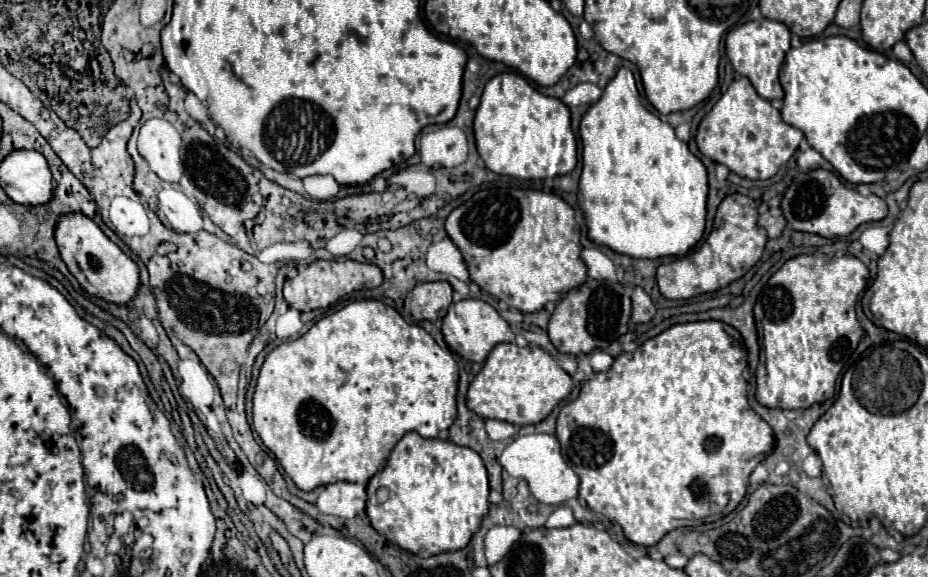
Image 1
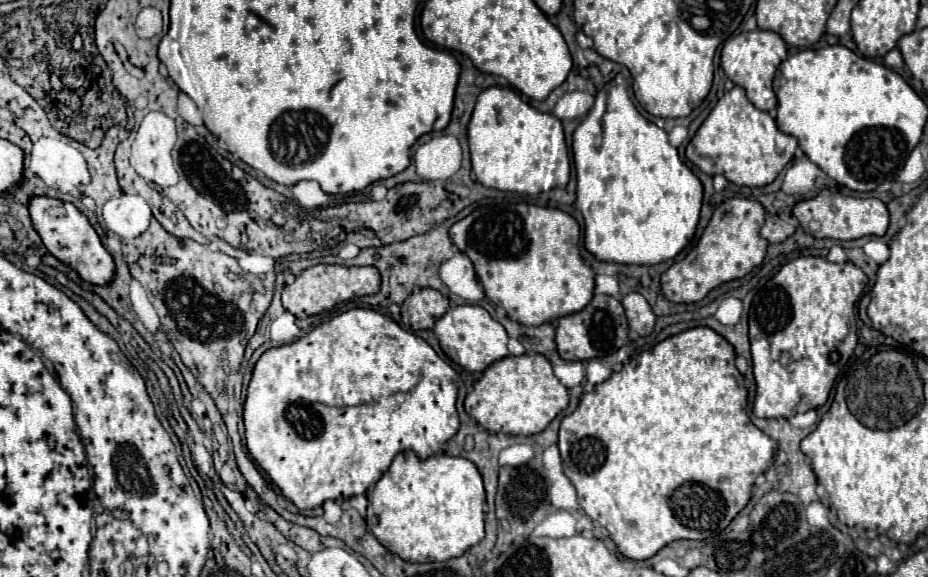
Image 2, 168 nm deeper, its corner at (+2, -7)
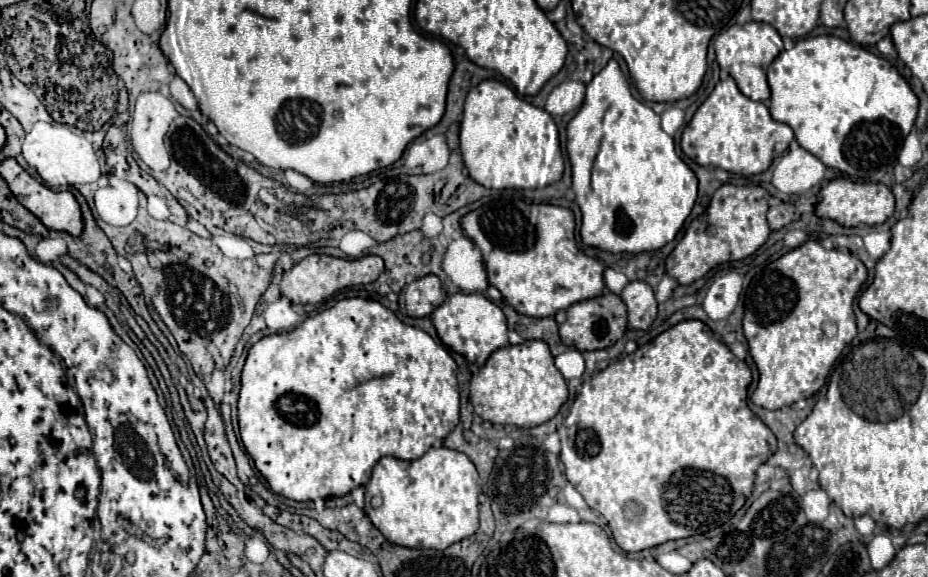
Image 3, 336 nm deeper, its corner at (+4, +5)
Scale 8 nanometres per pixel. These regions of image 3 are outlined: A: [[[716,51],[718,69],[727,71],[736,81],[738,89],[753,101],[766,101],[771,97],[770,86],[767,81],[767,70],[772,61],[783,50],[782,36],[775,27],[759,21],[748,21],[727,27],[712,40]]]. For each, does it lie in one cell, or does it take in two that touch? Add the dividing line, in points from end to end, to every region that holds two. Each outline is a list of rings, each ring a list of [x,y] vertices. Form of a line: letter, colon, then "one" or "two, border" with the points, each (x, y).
A: one

